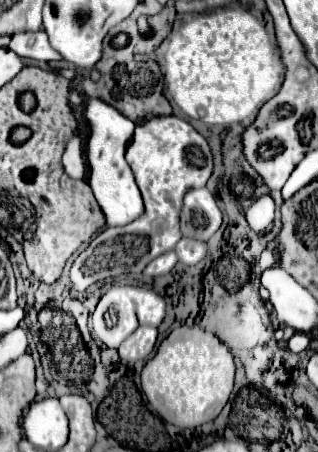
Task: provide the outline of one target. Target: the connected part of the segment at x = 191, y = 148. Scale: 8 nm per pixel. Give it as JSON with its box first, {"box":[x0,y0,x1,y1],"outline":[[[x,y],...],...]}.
{"box":[70,115,214,291],"outline":[[[176,115],[150,117],[136,125],[132,143],[126,149],[126,161],[134,171],[140,187],[146,211],[136,221],[124,227],[104,229],[84,249],[70,269],[70,279],[78,291],[88,289],[92,283],[106,277],[124,273],[142,273],[142,269],[158,255],[172,251],[180,233],[180,211],[186,191],[192,187],[204,187],[212,175],[214,159],[208,141],[184,119]]]}

